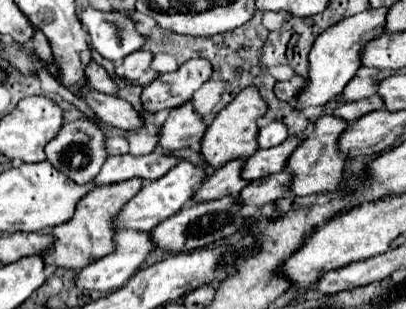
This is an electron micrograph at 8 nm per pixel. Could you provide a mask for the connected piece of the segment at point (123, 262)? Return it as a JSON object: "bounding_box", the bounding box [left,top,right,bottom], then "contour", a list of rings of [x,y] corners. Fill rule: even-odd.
{"bounding_box":[78,229,156,291],"contour":[[[122,229],[116,235],[116,251],[112,255],[106,255],[104,259],[98,259],[96,263],[84,267],[78,275],[78,287],[88,291],[114,291],[122,287],[148,259],[148,255],[156,249],[156,243],[152,241],[152,235],[148,231],[132,231]]]}

